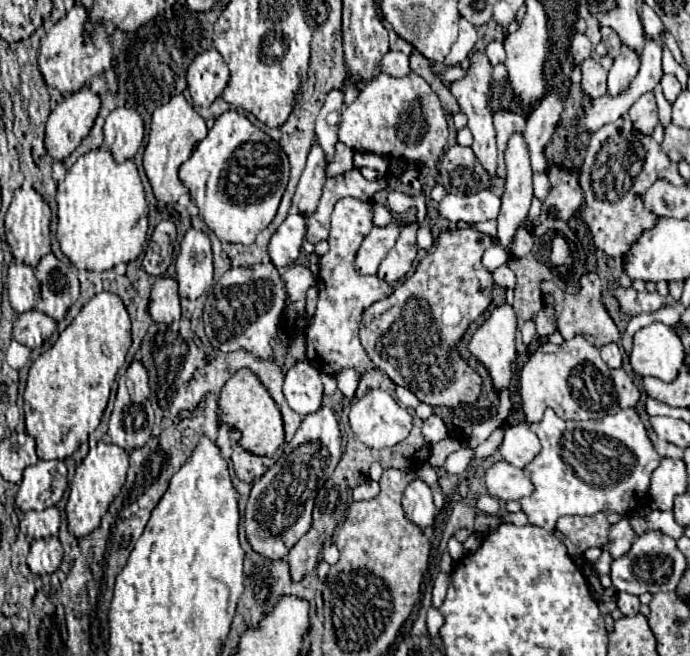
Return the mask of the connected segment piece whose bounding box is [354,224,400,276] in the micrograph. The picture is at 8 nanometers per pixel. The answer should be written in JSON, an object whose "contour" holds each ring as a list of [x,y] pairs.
{"contour":[[[386,226],[386,228],[372,228],[372,232],[364,238],[356,260],[354,268],[360,276],[372,276],[376,274],[376,268],[384,260],[384,256],[392,250],[396,238],[400,234],[398,226]]]}

